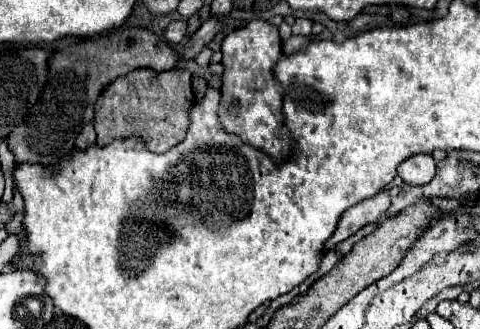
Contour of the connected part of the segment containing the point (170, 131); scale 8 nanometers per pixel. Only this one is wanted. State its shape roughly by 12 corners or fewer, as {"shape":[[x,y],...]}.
{"shape":[[133,70],[95,104],[97,146],[185,138],[191,72]]}

